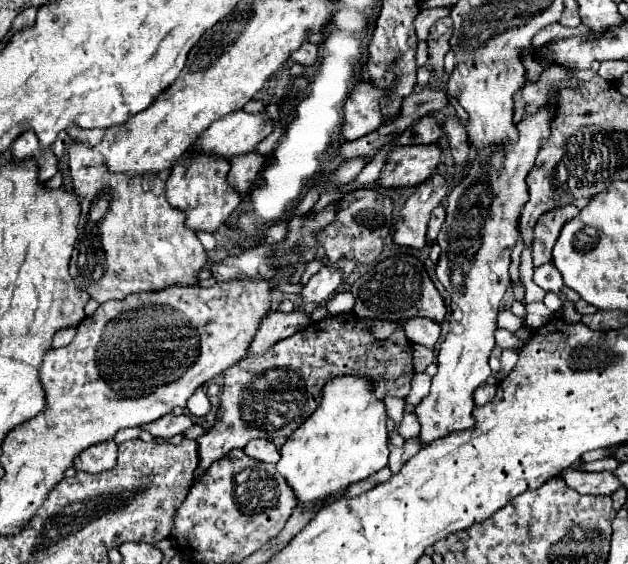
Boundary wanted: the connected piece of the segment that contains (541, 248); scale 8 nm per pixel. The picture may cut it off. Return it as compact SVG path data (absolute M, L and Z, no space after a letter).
M570 204L570 206L560 206L558 210L546 214L546 218L538 220L538 226L534 228L534 246L532 246L534 266L552 262L552 246L556 244L562 226L574 216L578 216L578 212L580 210L574 204Z

